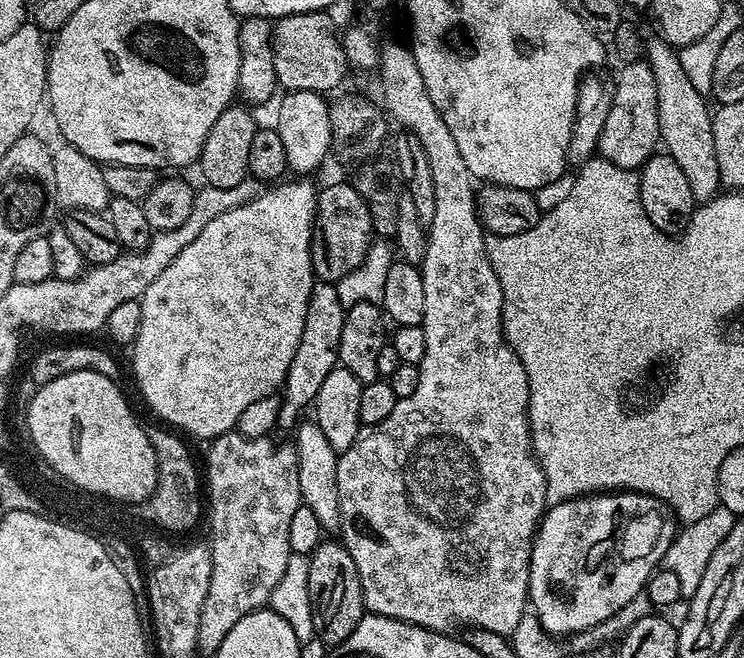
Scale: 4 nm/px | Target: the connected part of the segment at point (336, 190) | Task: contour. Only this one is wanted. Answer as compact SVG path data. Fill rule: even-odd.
M351 182L328 184L325 188L319 189L315 227L318 231L312 237L312 270L315 279L320 282L335 282L341 280L346 274L350 274L363 262L369 246L374 243L371 212Z

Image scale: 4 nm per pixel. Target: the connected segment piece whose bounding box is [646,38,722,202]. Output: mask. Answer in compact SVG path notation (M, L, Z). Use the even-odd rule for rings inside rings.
M662 38L655 39L647 41L646 63L654 74L654 86L658 86L660 144L663 151L672 156L678 166L682 166L682 174L686 174L686 182L690 182L693 201L710 201L717 197L722 188L722 161L716 157L716 128L712 124L711 114L708 113L709 101L705 93L694 90L694 82L682 66L677 49Z

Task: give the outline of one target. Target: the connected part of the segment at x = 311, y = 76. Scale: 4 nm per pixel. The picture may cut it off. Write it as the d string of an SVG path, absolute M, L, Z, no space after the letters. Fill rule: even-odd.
M327 11L303 12L281 16L273 23L274 74L281 89L329 94L343 82L344 75L350 72L341 33L336 33L336 24L328 16L331 15Z

